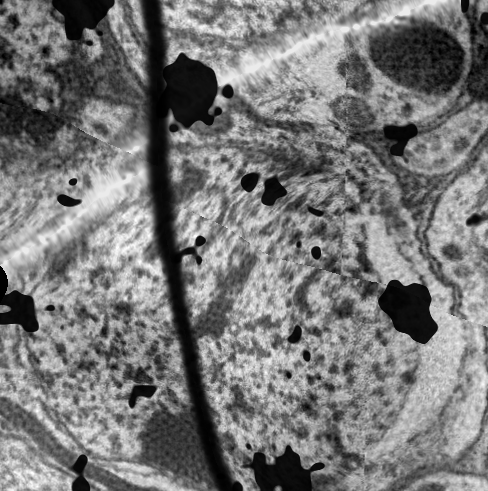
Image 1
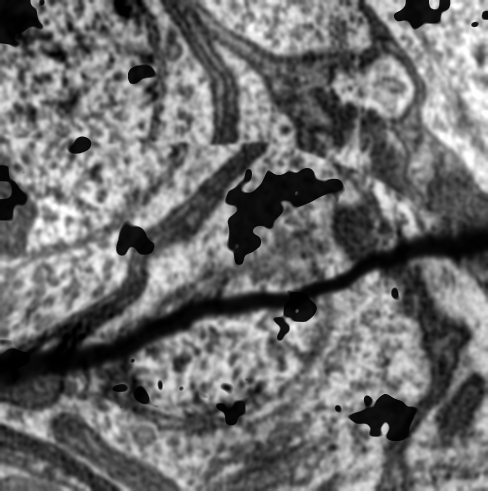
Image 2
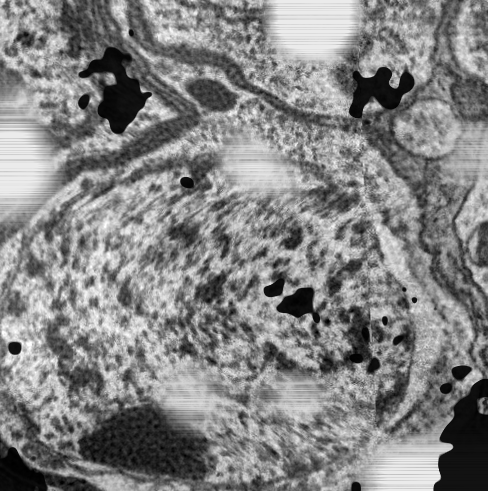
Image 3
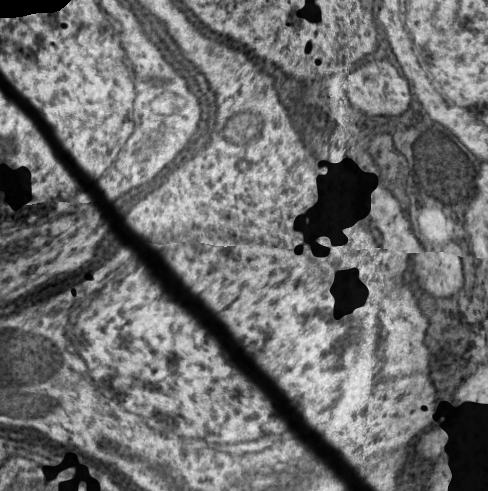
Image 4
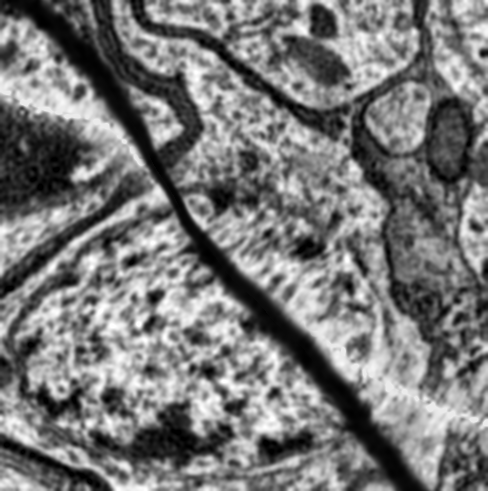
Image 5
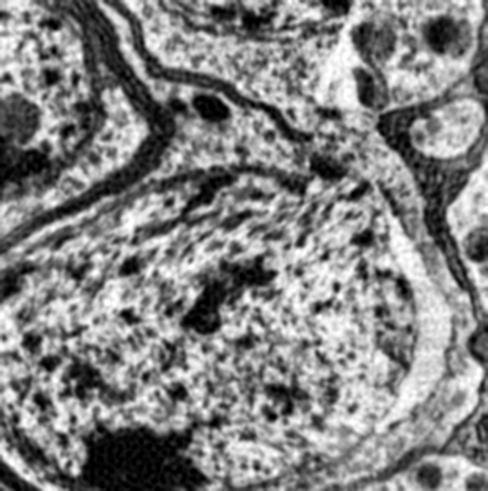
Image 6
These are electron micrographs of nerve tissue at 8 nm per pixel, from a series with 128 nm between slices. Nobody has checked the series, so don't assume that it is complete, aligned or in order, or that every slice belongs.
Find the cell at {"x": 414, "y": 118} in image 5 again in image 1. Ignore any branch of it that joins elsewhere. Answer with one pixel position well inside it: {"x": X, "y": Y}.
{"x": 443, "y": 151}

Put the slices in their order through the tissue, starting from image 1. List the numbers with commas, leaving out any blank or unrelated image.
1, 6, 3, 5, 4, 2

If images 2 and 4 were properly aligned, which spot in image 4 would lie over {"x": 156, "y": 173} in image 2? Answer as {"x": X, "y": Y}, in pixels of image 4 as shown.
{"x": 99, "y": 171}

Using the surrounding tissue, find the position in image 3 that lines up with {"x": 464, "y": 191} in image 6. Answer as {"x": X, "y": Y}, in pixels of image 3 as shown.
{"x": 465, "y": 197}

